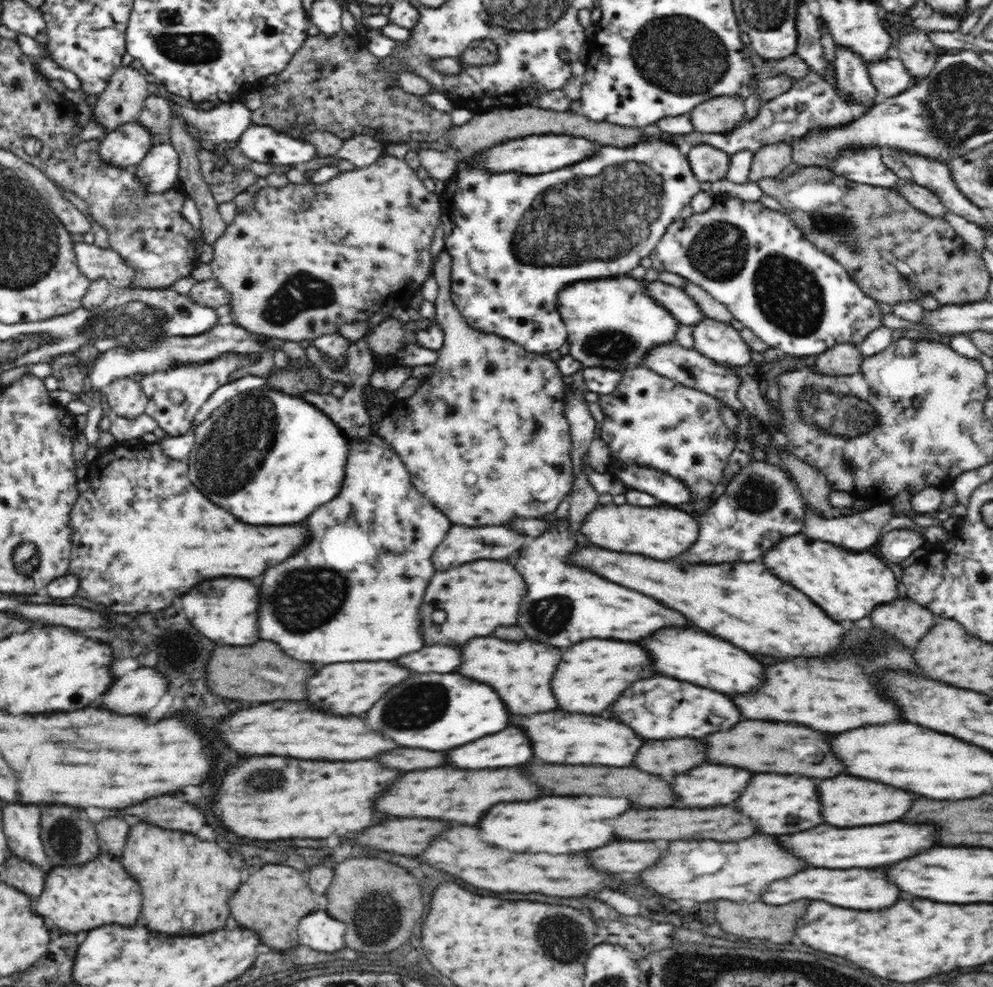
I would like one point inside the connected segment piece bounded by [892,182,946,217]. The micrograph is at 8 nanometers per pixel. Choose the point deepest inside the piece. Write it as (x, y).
(920, 198)

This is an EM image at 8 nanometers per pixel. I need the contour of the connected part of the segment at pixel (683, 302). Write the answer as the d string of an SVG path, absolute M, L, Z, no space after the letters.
M660 281L648 282L646 289L648 289L649 296L681 324L692 326L704 318L702 311L689 296L685 295L683 290Z

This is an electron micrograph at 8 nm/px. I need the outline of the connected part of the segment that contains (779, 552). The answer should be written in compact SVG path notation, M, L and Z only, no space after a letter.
M806 533L787 536L778 542L778 546L770 547L770 552L762 556L762 564L766 564L774 576L810 596L810 600L814 600L832 620L862 620L874 610L874 606L896 598L898 582L894 572L876 556L868 551L852 554L831 542L810 538Z

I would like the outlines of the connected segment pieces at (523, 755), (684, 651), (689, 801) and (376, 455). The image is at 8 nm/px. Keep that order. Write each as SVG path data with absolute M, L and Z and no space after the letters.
M506 728L494 736L484 736L450 752L450 760L460 768L502 768L526 764L534 756L530 740L518 728Z
M664 630L644 642L652 652L660 672L684 682L698 684L702 688L718 690L728 696L740 696L742 692L750 692L750 688L762 688L762 680L766 680L766 666L762 662L728 642L706 636L704 632Z
M708 764L698 766L684 776L676 776L674 790L680 796L680 806L728 806L742 796L742 788L750 784L750 776L756 774L744 768Z
M374 436L370 444L362 444L355 438L348 437L350 441L350 454L346 460L346 478L342 484L338 496L330 500L330 504L318 508L310 516L310 530L314 534L312 544L298 556L290 558L288 562L270 568L264 574L262 580L262 622L260 622L260 632L264 640L272 640L286 648L286 652L302 662L322 662L322 664L334 664L334 662L374 662L374 660L396 660L402 656L408 656L412 652L422 650L426 644L422 644L422 632L418 630L419 609L422 608L422 598L426 596L426 588L432 580L436 569L433 567L432 556L434 550L442 544L450 528L454 525L450 519L437 507L435 507L423 494L420 494L413 485L410 473L400 457L385 443L381 437Z

